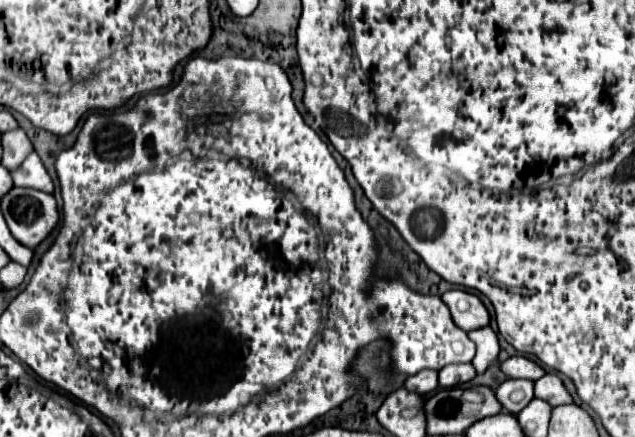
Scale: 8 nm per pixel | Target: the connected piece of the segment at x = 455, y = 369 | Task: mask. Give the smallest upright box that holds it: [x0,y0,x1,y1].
[440,364,476,388]

